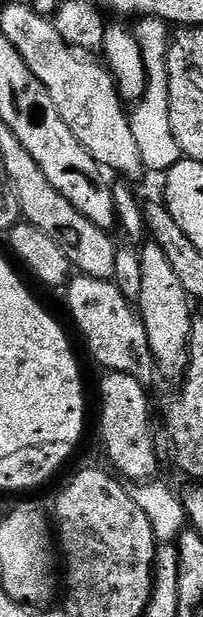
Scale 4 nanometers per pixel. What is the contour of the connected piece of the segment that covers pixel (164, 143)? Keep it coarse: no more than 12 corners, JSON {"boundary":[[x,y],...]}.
{"boundary":[[163,19],[134,24],[146,83],[130,108],[133,138],[148,172],[183,158],[169,125]]}

